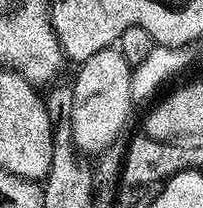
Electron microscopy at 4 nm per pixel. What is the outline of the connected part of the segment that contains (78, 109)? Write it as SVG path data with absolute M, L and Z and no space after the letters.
M116 46L105 47L99 53L91 53L91 57L82 61L76 70L67 130L78 152L86 151L92 157L97 157L119 139L120 131L129 119L129 110L135 107L135 101L131 97L133 73Z

